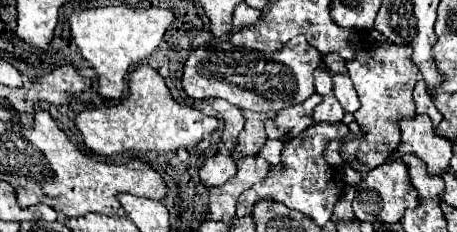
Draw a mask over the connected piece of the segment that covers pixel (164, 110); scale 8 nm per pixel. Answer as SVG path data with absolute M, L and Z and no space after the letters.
M141 64L129 74L129 92L123 100L115 106L83 110L77 114L75 124L88 149L103 156L114 156L124 151L177 150L179 146L193 146L203 140L203 136L215 132L217 118L175 102L159 72Z

